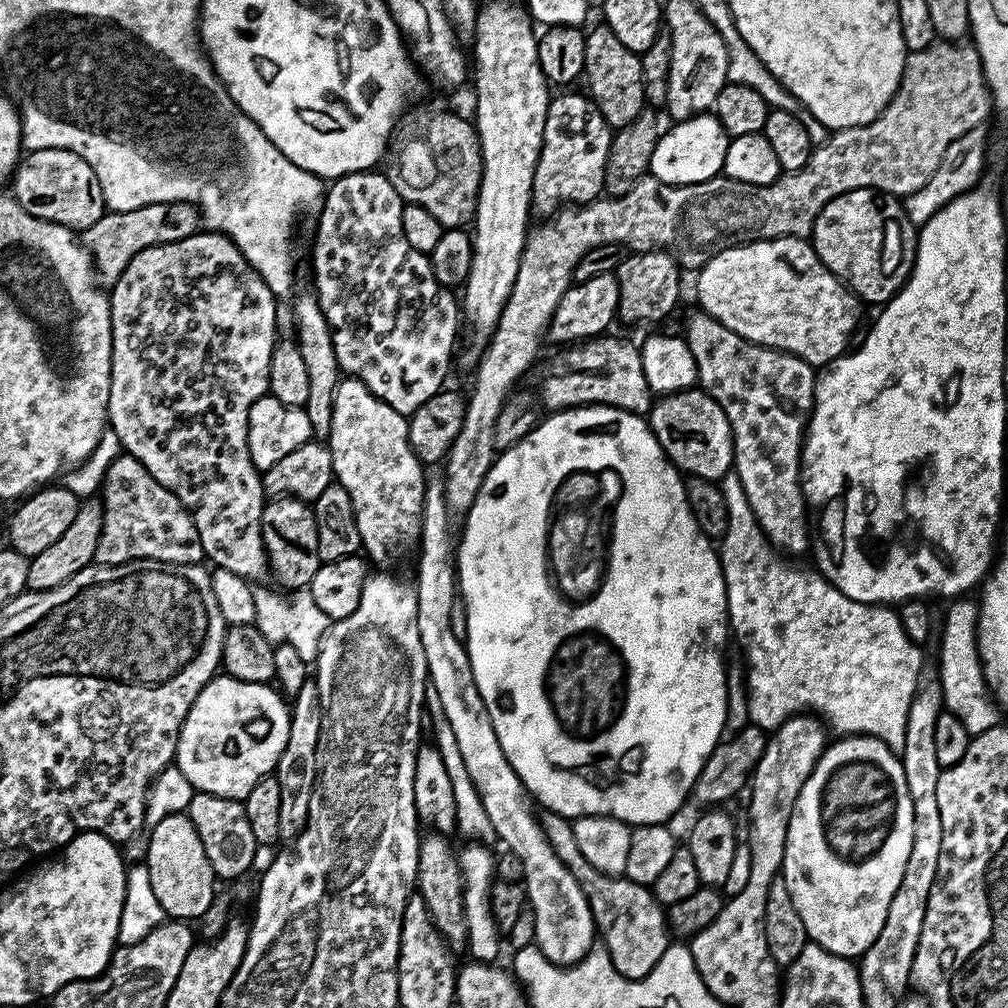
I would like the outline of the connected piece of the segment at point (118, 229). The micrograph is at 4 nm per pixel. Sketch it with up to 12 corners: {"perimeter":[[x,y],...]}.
{"perimeter":[[196,205],[105,211],[83,229],[99,283],[134,254],[201,231]]}

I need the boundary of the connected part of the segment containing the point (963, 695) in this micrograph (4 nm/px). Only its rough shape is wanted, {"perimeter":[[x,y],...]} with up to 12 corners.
{"perimeter":[[951,601],[940,636],[944,708],[969,737],[1001,723],[976,645],[978,608]]}

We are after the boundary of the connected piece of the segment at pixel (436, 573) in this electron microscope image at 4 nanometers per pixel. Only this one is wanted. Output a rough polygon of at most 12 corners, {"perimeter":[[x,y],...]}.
{"perimeter":[[429,475],[418,638],[497,841],[522,858],[535,945],[577,964],[596,923],[510,766],[465,641],[444,477]]}

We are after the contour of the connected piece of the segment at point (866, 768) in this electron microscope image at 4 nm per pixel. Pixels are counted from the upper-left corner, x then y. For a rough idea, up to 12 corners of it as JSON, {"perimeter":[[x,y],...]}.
{"perimeter":[[825,747],[782,879],[809,941],[859,958],[914,842],[899,755]]}

